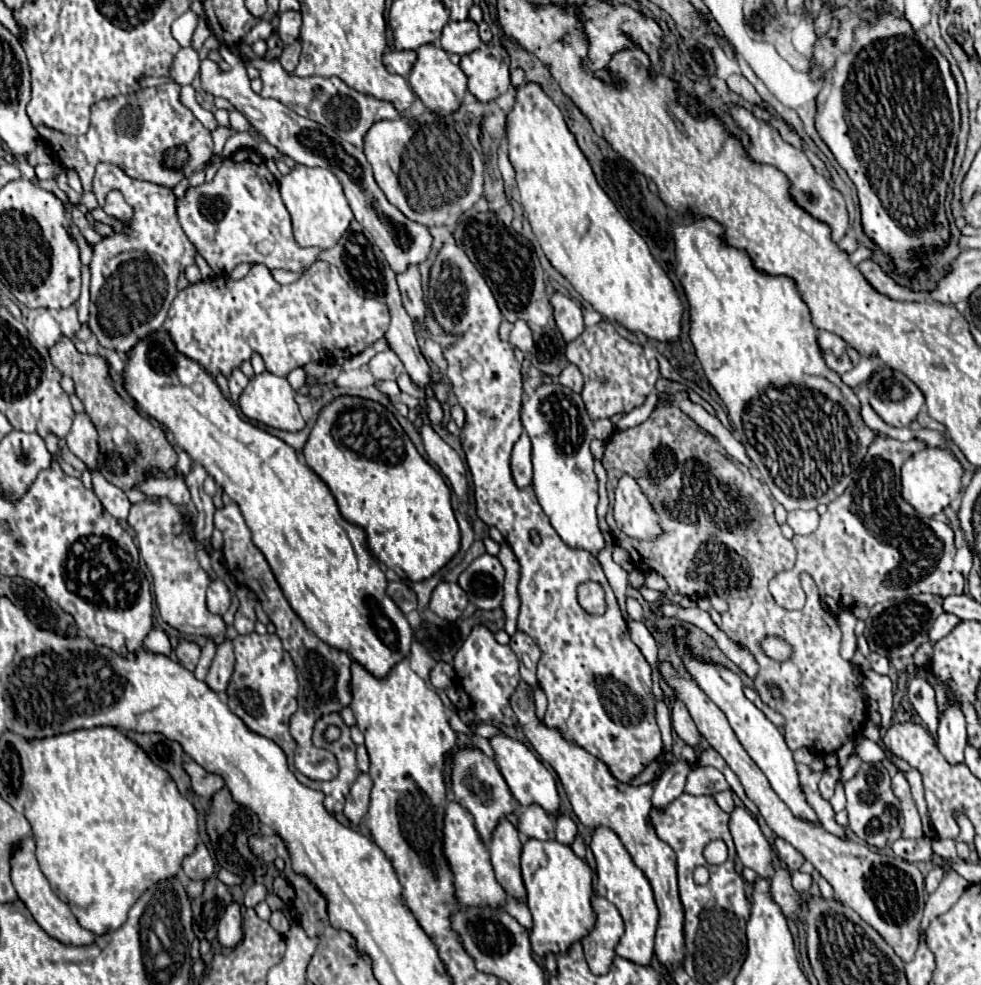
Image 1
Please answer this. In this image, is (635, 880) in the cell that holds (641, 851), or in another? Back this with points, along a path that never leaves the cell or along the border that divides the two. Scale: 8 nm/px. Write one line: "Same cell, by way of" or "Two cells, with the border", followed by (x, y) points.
Two cells, with the border (609, 829), (617, 834), (621, 843), (623, 843), (623, 847), (631, 855), (633, 863), (643, 871), (645, 877), (649, 880), (659, 912)

